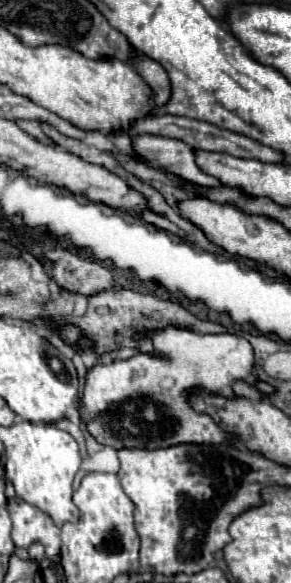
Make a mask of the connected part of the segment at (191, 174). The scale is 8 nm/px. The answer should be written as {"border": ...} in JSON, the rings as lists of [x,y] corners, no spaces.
{"border":[[[139,134],[133,140],[135,154],[143,158],[147,166],[157,170],[173,172],[183,180],[201,186],[201,188],[217,188],[219,180],[201,172],[195,164],[195,150],[177,138],[163,138],[155,134]]]}

